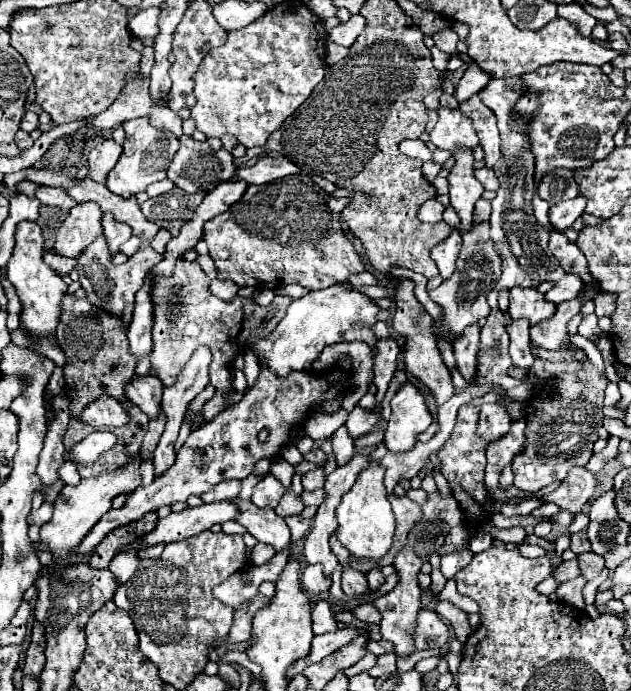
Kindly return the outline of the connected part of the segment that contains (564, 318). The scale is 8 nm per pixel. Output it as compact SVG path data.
M588 283L584 287L584 295L574 297L574 299L570 299L566 303L560 303L556 307L554 317L550 317L550 321L544 321L542 325L534 325L530 329L530 339L538 347L544 347L544 349L550 349L550 351L560 351L560 349L570 349L570 347L578 349L570 341L570 333L568 333L566 325L574 317L574 313L580 311L582 303L588 301L588 299L594 299L596 295L598 295L598 287L594 283Z

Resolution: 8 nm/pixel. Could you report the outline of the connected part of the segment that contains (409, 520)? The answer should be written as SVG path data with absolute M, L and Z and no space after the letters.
M388 495L388 501L392 503L394 515L396 515L396 535L394 535L394 545L390 547L390 553L382 559L382 565L390 565L398 551L406 545L408 533L412 531L414 525L418 525L418 519L422 519L422 511L416 503L410 503L408 497L398 497L398 495Z

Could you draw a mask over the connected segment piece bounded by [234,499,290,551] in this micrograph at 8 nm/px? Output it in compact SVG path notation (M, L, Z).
M234 499L234 501L238 501L238 505L240 505L238 509L242 509L242 513L240 513L240 517L238 517L238 523L242 523L242 525L246 527L246 531L252 533L258 541L270 543L276 551L282 551L284 547L290 545L290 527L286 525L284 517L280 517L274 509L256 507L252 501L242 501L242 499Z

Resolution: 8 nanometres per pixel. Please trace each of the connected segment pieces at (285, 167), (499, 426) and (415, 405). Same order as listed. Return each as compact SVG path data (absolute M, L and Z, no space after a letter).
M264 157L258 159L250 167L240 167L234 175L234 181L246 181L248 185L264 185L272 183L276 179L288 177L292 173L298 173L298 167L288 157Z
M494 403L482 405L476 435L482 437L486 441L486 445L490 445L490 443L502 439L510 431L510 423L512 423L510 415L502 413L502 409L498 409L498 405L494 405Z
M404 383L390 405L392 415L384 433L384 445L390 453L406 453L418 443L418 435L432 423L432 415L422 393L412 383Z

